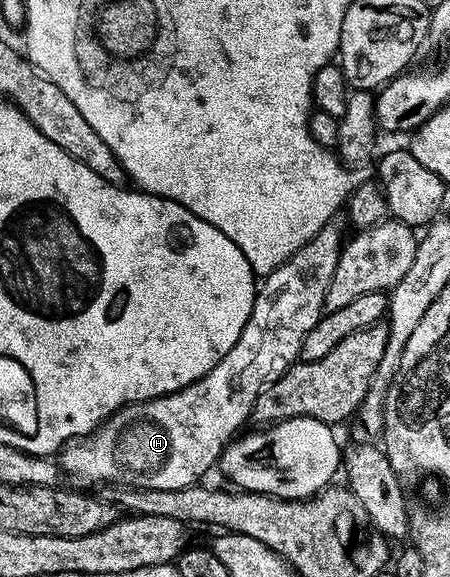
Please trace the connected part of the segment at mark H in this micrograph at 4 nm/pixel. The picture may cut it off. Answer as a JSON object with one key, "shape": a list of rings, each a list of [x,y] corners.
{"shape":[[[331,222],[325,224],[313,238],[304,246],[300,246],[300,250],[296,250],[296,254],[292,254],[292,258],[288,258],[288,262],[284,262],[284,266],[280,266],[276,270],[272,270],[257,285],[254,294],[254,305],[252,306],[252,314],[248,318],[248,322],[244,326],[244,330],[240,334],[240,338],[236,342],[236,346],[232,346],[232,350],[228,350],[228,354],[224,354],[224,358],[220,358],[220,362],[216,366],[212,366],[212,370],[208,370],[208,374],[204,374],[196,382],[192,382],[186,388],[181,388],[178,392],[173,392],[167,396],[160,398],[152,398],[151,400],[141,400],[139,404],[126,404],[118,412],[113,412],[107,420],[95,430],[89,432],[87,436],[80,440],[75,440],[66,445],[60,453],[60,463],[62,471],[67,477],[75,476],[78,480],[87,480],[90,484],[98,484],[97,486],[121,486],[123,488],[147,488],[148,490],[180,490],[181,488],[192,488],[199,483],[198,480],[206,471],[213,469],[218,463],[222,452],[226,448],[229,441],[232,441],[247,427],[246,419],[249,421],[254,414],[256,406],[256,398],[260,398],[260,394],[268,386],[272,386],[272,382],[276,382],[276,378],[280,378],[294,363],[298,360],[300,354],[300,346],[304,342],[304,338],[308,334],[308,330],[312,330],[312,326],[316,326],[316,322],[324,314],[326,307],[326,295],[328,294],[328,282],[332,282],[332,274],[336,274],[336,262],[340,262],[340,254],[344,247],[344,235],[337,228],[337,223]]]}

